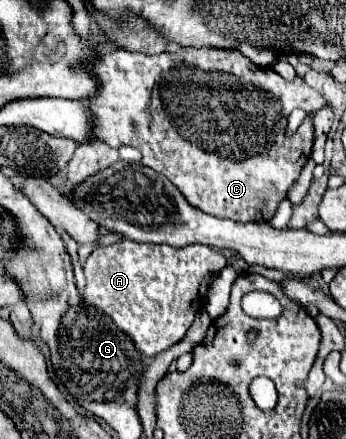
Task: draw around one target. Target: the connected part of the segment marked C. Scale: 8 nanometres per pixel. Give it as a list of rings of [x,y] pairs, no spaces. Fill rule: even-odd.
[[[177,48],[173,50],[173,54],[163,52],[157,56],[147,56],[147,54],[139,54],[139,52],[129,52],[129,50],[113,50],[107,52],[105,56],[101,56],[95,62],[95,74],[101,78],[101,90],[97,92],[97,96],[93,100],[89,100],[89,110],[93,114],[93,122],[95,122],[95,136],[103,142],[107,142],[113,148],[119,148],[123,144],[127,146],[135,146],[137,150],[141,150],[143,158],[141,162],[153,170],[157,170],[159,174],[167,176],[177,188],[179,192],[187,198],[187,202],[207,214],[219,216],[219,218],[231,218],[231,220],[239,220],[239,222],[267,222],[273,212],[277,210],[279,202],[287,196],[289,188],[293,186],[293,182],[297,180],[297,176],[301,174],[301,168],[305,166],[305,162],[311,156],[311,148],[313,148],[313,138],[315,138],[315,128],[313,128],[313,114],[321,108],[327,106],[325,98],[321,98],[321,94],[317,90],[313,90],[311,86],[305,84],[305,80],[301,76],[295,76],[295,80],[287,82],[283,80],[273,68],[263,68],[257,66],[255,62],[251,62],[249,58],[245,58],[239,50],[217,50],[217,48]],[[295,108],[303,108],[307,112],[305,120],[301,122],[301,126],[297,128],[297,132],[293,136],[287,136],[287,118]]]

